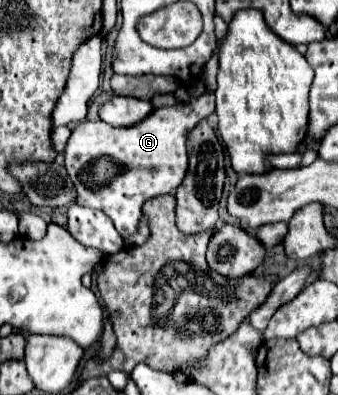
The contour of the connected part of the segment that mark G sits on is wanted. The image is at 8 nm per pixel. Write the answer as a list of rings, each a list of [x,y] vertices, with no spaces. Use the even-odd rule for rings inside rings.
[[[204,91],[188,103],[178,101],[172,107],[154,109],[130,127],[112,127],[104,121],[76,125],[64,149],[64,167],[76,187],[78,205],[104,211],[124,239],[134,235],[142,217],[142,203],[162,193],[176,193],[188,171],[188,135],[210,113],[214,113],[214,93]]]

